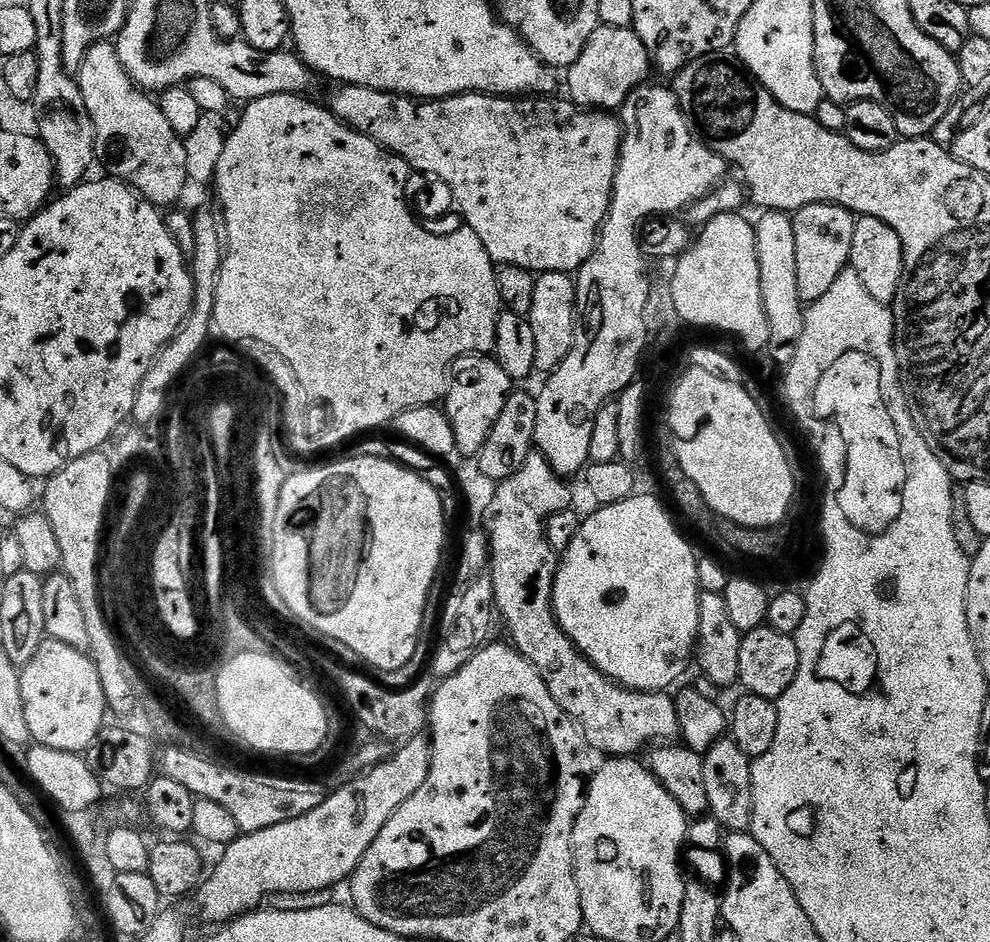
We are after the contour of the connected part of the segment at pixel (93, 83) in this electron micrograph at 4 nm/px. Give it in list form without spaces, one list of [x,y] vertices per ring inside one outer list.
[[[115,43],[96,44],[84,55],[78,73],[78,83],[82,90],[82,98],[86,102],[86,110],[90,110],[90,118],[94,122],[96,160],[108,171],[105,173],[109,177],[123,180],[135,192],[146,197],[151,204],[175,205],[179,201],[176,199],[183,194],[184,187],[189,187],[190,184],[186,170],[184,140],[178,134],[174,134],[174,129],[170,127],[170,122],[166,122],[166,114],[162,114],[159,103],[128,77],[128,72],[122,66],[120,56],[116,52]]]

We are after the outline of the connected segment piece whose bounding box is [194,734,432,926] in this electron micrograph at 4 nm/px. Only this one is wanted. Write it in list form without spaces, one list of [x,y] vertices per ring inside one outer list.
[[[427,735],[415,736],[413,740],[405,740],[400,748],[391,753],[388,759],[369,772],[358,777],[352,784],[337,787],[337,792],[325,795],[321,804],[310,814],[302,814],[302,818],[294,818],[290,822],[282,822],[282,826],[270,826],[266,830],[245,832],[236,837],[233,844],[227,845],[216,864],[216,869],[207,873],[206,879],[201,883],[195,893],[194,901],[200,907],[200,916],[209,920],[212,926],[223,926],[230,920],[244,915],[261,907],[260,899],[263,896],[304,896],[307,892],[324,892],[335,884],[349,879],[352,871],[362,862],[366,850],[382,834],[382,826],[426,782],[426,774],[430,774],[432,761],[432,746]]]

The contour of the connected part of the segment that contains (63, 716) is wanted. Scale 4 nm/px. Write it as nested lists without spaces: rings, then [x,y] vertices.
[[[45,638],[42,646],[38,646],[38,654],[23,665],[20,685],[26,726],[30,726],[32,740],[37,744],[83,753],[105,727],[104,715],[109,715],[110,709],[102,694],[102,678],[98,678],[98,670],[94,670],[87,651]]]

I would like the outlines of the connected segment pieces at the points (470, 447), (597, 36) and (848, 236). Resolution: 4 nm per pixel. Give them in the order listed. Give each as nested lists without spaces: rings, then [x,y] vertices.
[[[469,354],[460,357],[451,369],[451,380],[442,397],[442,407],[454,432],[457,453],[464,458],[479,456],[514,382],[491,355]]]
[[[598,27],[594,30],[590,42],[586,42],[578,62],[574,62],[566,70],[567,99],[577,108],[585,110],[619,109],[628,93],[649,79],[648,71],[653,71],[653,68],[642,38],[632,28]]]
[[[811,204],[791,213],[794,222],[794,246],[798,265],[798,294],[805,305],[814,303],[850,264],[850,246],[854,246],[856,213],[837,204]]]

